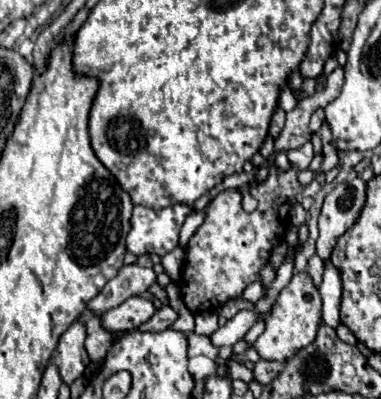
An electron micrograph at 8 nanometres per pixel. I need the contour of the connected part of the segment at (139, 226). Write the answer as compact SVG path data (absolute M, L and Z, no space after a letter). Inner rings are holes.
M170 205L166 209L134 207L132 231L126 239L126 249L134 255L160 255L164 257L178 245L182 223L192 213L188 205Z

